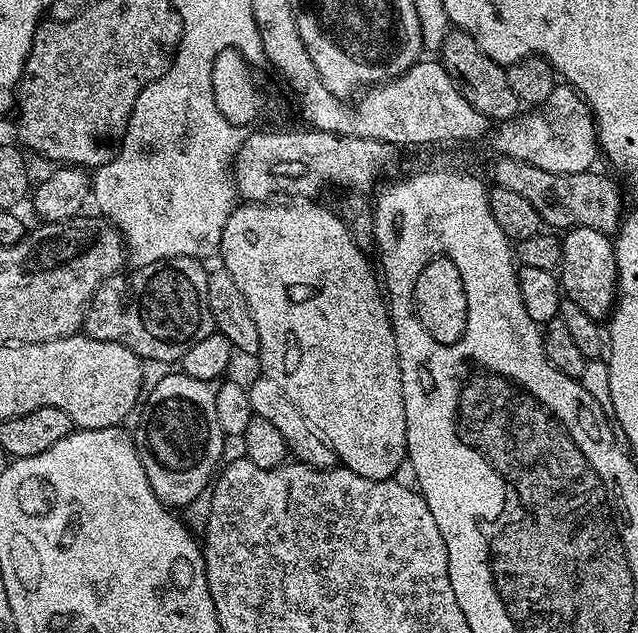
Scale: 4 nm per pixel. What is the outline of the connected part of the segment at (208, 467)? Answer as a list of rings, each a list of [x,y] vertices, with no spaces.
[[[180,372],[165,374],[154,384],[149,399],[147,394],[140,407],[141,419],[137,422],[137,430],[132,431],[133,442],[137,445],[143,472],[147,472],[155,496],[165,506],[191,505],[201,493],[204,495],[210,489],[222,465],[221,453],[225,450],[227,435],[219,428],[215,416],[217,387],[217,382],[195,380],[195,376]]]

